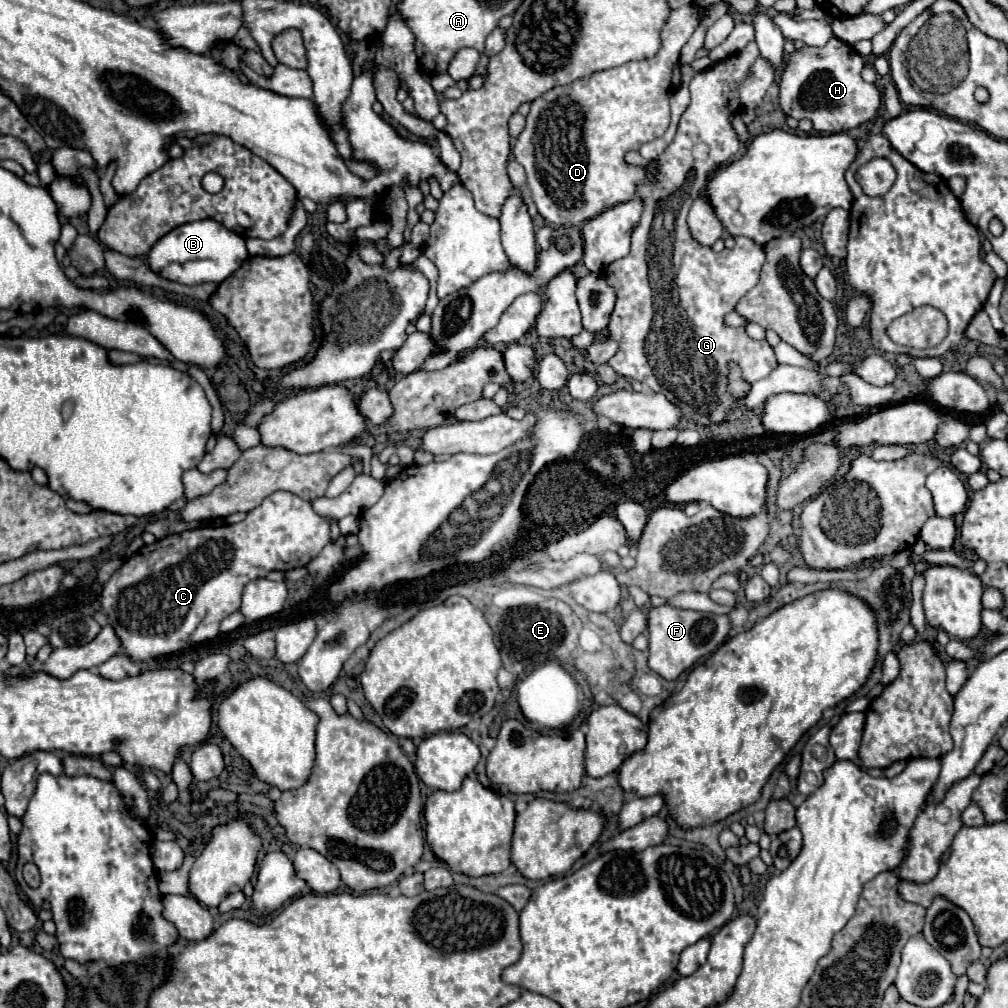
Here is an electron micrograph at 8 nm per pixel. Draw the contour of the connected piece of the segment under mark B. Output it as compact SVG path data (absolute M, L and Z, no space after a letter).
M196 220L192 224L182 224L180 228L174 228L168 232L168 236L162 236L148 254L150 270L182 282L186 286L204 284L204 282L216 282L220 284L226 280L240 264L248 258L246 242L242 236L236 236L236 232L228 232L222 224L216 224L216 220Z

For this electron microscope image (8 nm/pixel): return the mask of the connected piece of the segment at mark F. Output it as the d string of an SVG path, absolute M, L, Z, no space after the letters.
M668 604L648 610L648 640L650 656L648 666L666 680L676 680L684 670L688 670L702 656L710 656L724 644L730 632L728 616L716 616L710 612L678 610Z

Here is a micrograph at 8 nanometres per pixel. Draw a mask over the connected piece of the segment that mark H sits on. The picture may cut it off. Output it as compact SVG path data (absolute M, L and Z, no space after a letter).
M832 38L820 50L804 46L790 56L782 72L780 106L796 120L810 118L820 134L852 130L870 120L880 108L880 90L860 78L862 68L860 54L838 38Z

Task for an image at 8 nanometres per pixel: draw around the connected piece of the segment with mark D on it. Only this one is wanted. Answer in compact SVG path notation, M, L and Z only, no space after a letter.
M688 4L672 10L664 28L660 30L660 50L648 60L628 62L616 68L594 72L566 86L556 86L536 98L526 116L526 126L514 144L514 158L520 162L528 176L528 186L536 202L538 212L546 222L552 224L580 224L586 222L606 208L620 202L628 202L636 194L636 186L646 180L646 172L638 166L626 164L624 156L630 150L638 150L642 144L662 136L670 124L668 100L674 92L672 80L680 80L680 50L696 30L702 16L702 8Z

